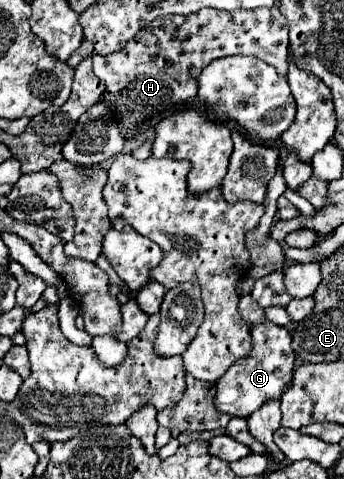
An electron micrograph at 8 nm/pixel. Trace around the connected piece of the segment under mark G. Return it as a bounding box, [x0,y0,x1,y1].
[216,320,296,418]

